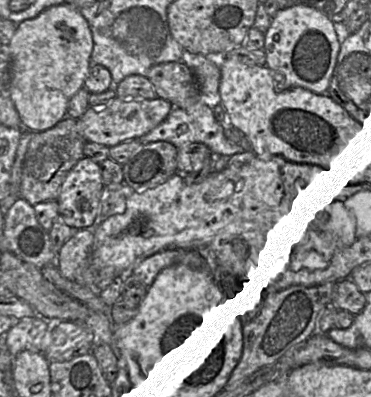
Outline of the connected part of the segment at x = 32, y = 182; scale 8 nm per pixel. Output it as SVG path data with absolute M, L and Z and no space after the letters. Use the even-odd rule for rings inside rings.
M67 116L46 131L31 132L22 168L19 197L31 206L45 201L57 201L66 175L84 157L85 143L86 140L77 129L76 119Z

